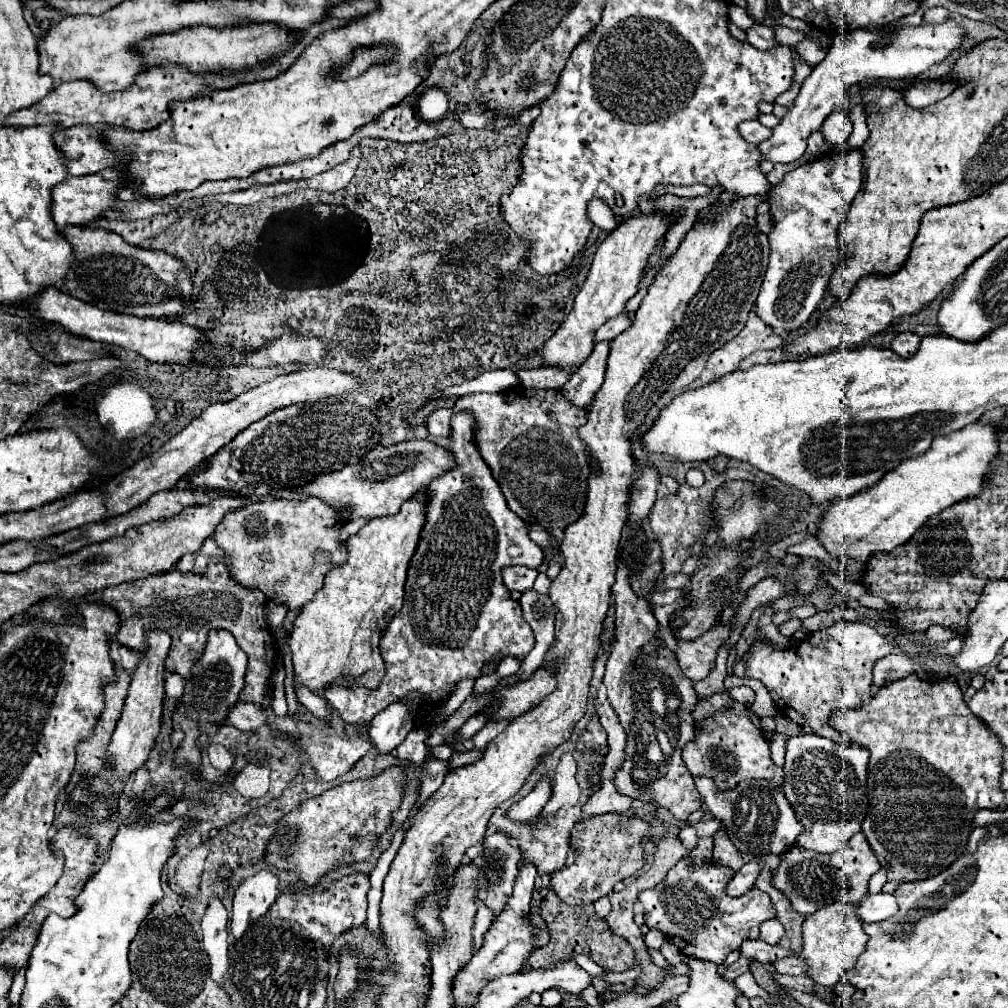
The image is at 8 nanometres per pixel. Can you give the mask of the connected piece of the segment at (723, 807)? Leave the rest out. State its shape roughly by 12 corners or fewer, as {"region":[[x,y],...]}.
{"region":[[694,782],[742,854],[786,852],[804,828],[784,792]]}

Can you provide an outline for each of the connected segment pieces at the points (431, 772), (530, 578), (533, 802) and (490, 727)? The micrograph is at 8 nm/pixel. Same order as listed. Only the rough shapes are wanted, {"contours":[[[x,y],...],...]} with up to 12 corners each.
{"contours":[[[428,760],[422,770],[424,804],[444,782],[448,760]],[[504,566],[502,578],[508,590],[532,588],[538,570]],[[542,776],[506,816],[528,822],[542,816],[552,798],[552,782]],[[506,722],[486,724],[474,738],[474,748],[484,750]]]}

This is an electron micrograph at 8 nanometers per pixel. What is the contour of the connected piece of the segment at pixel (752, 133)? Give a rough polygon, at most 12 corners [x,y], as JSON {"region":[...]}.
{"region":[[758,120],[740,124],[740,134],[750,144],[760,144],[772,136],[772,128]]}

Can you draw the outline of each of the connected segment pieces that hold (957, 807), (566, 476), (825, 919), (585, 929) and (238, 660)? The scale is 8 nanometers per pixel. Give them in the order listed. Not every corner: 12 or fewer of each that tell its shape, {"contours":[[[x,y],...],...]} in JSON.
{"contours":[[[954,676],[892,680],[832,726],[870,750],[888,880],[940,874],[1004,748]],[[560,390],[462,396],[512,512],[564,530],[586,502],[586,410]],[[830,904],[802,926],[808,976],[834,988],[868,934],[860,904]],[[554,890],[540,910],[550,942],[530,956],[532,968],[576,954],[610,972],[636,964],[594,904],[568,906]],[[212,630],[184,688],[176,766],[200,764],[202,724],[238,702],[248,656]]]}

